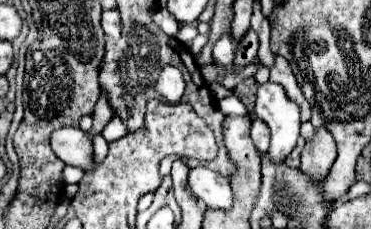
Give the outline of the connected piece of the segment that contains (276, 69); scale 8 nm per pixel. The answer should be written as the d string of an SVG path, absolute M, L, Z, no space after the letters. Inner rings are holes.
M275 55L275 63L273 63L273 67L271 67L271 77L269 77L269 81L283 85L285 91L287 91L287 95L289 95L289 99L293 99L293 101L297 101L297 103L301 105L301 121L307 121L307 119L311 117L309 103L305 101L305 97L303 97L297 81L295 81L295 75L293 75L289 63L285 61L285 57L277 57L277 55Z

